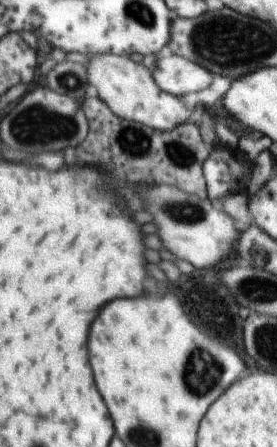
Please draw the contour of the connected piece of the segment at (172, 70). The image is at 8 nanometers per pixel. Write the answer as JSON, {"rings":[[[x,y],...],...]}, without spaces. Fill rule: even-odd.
{"rings":[[[159,53],[152,75],[157,87],[177,97],[202,91],[213,81],[205,68],[171,53]]]}

